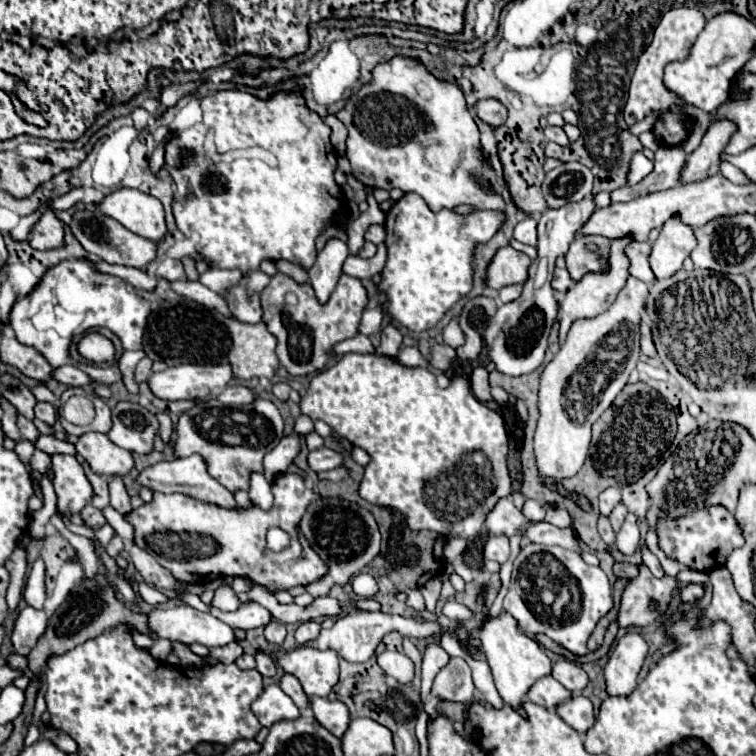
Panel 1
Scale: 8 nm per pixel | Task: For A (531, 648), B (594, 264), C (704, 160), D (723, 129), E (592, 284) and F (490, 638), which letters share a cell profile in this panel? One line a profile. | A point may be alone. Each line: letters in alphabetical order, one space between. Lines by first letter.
A F
B
C D
E

